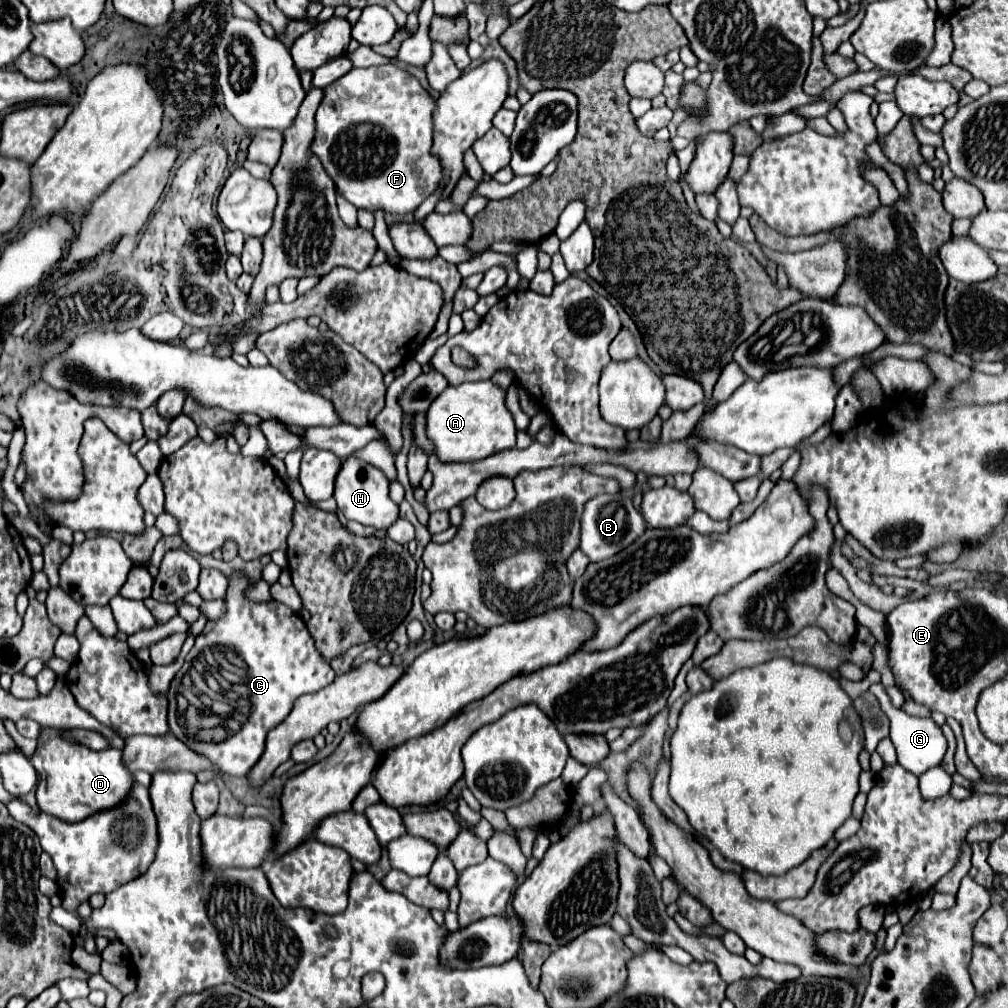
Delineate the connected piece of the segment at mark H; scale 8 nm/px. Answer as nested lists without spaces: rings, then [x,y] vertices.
[[[348,457],[342,461],[342,467],[336,475],[334,499],[338,501],[338,509],[344,513],[346,519],[354,519],[362,525],[372,525],[376,529],[388,529],[398,517],[398,505],[388,497],[386,475],[356,457]]]

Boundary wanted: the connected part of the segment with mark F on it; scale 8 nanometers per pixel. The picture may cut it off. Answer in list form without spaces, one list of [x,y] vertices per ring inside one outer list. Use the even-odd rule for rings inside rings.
[[[390,63],[390,65],[380,65],[380,67],[368,67],[368,69],[352,69],[348,71],[348,75],[340,77],[336,83],[324,87],[324,99],[316,111],[316,139],[312,143],[312,151],[320,157],[324,169],[328,171],[328,175],[332,177],[336,189],[356,207],[366,207],[370,211],[376,211],[376,209],[384,209],[386,213],[394,213],[394,215],[402,215],[402,213],[410,213],[414,211],[436,187],[438,187],[438,181],[442,177],[440,173],[440,163],[438,159],[434,159],[430,155],[430,147],[432,147],[432,111],[434,111],[434,101],[432,97],[428,95],[428,91],[422,89],[422,85],[418,83],[416,77],[412,77],[410,73],[406,73],[404,69],[400,69],[396,63]]]

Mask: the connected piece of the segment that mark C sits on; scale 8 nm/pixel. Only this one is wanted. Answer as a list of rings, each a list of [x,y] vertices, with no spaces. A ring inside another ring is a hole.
[[[234,575],[234,577],[230,577],[230,587],[228,587],[228,593],[226,593],[226,597],[224,597],[224,601],[226,601],[226,607],[228,607],[228,611],[226,611],[226,615],[222,617],[222,619],[218,619],[218,621],[208,621],[206,623],[206,627],[204,627],[204,631],[196,637],[196,643],[194,643],[194,647],[190,649],[190,653],[186,655],[186,659],[184,659],[184,665],[182,665],[182,669],[174,675],[174,679],[172,679],[172,683],[170,683],[170,689],[168,689],[168,723],[170,723],[170,731],[182,741],[182,743],[188,743],[188,747],[192,747],[192,751],[196,751],[196,753],[200,753],[200,755],[204,755],[210,763],[214,763],[216,765],[216,769],[222,773],[222,775],[232,775],[232,777],[242,777],[244,773],[248,773],[248,769],[260,759],[260,755],[262,755],[262,751],[264,751],[264,741],[266,741],[266,733],[272,729],[272,727],[276,727],[288,713],[290,713],[290,709],[292,709],[292,705],[294,705],[294,701],[300,697],[300,695],[304,695],[304,693],[316,693],[316,691],[320,691],[320,689],[324,689],[326,685],[330,685],[334,679],[336,679],[336,673],[334,673],[334,669],[332,669],[332,665],[316,651],[316,647],[314,647],[314,639],[312,639],[312,635],[308,633],[308,629],[306,629],[306,625],[304,625],[304,621],[300,619],[300,615],[296,615],[290,607],[286,607],[286,605],[282,605],[282,603],[278,603],[278,601],[274,601],[274,599],[270,599],[270,601],[264,601],[264,603],[252,603],[252,601],[248,601],[246,597],[244,597],[244,589],[248,587],[248,583],[240,577],[240,575]],[[206,675],[212,675],[216,681],[218,681],[218,685],[220,685],[220,693],[218,693],[218,699],[214,699],[214,691],[212,691],[212,697],[210,697],[210,701],[212,703],[208,703],[208,707],[196,707],[196,705],[192,705],[192,703],[184,703],[184,699],[198,699],[198,697],[208,697],[206,695],[206,691],[198,691],[200,687],[208,687],[208,683],[206,683]],[[180,705],[192,705],[192,709],[194,709],[194,717],[192,717],[192,723],[180,723],[180,717],[182,717],[182,707]]]

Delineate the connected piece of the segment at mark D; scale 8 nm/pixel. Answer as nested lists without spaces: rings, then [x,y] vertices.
[[[56,727],[40,729],[38,745],[32,755],[32,765],[40,775],[40,783],[36,787],[38,809],[58,817],[60,821],[76,823],[96,811],[122,803],[134,777],[124,769],[120,749],[110,747],[106,751],[92,751],[82,743],[66,739],[64,733],[66,729]]]

